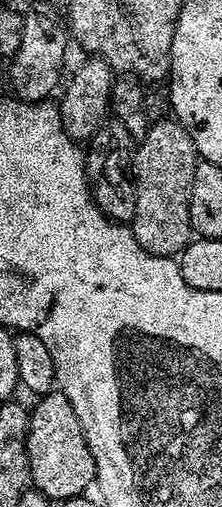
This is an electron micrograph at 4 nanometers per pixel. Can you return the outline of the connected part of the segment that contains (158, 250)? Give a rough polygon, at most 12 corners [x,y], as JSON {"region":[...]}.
{"region":[[150,123],[131,165],[133,236],[176,257],[194,235],[197,147]]}

